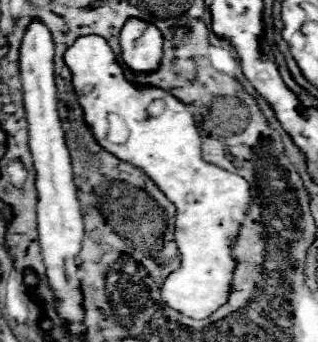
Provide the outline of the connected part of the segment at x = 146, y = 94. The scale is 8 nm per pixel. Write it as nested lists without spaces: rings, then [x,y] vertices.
[[[85,35],[79,37],[65,53],[65,63],[73,73],[73,85],[79,95],[79,103],[85,111],[85,123],[93,131],[97,143],[113,153],[117,159],[127,161],[143,169],[157,187],[169,197],[169,201],[177,207],[177,221],[175,221],[175,241],[181,253],[181,267],[171,273],[163,283],[163,299],[167,305],[177,309],[179,313],[205,319],[213,315],[221,305],[229,301],[231,285],[233,285],[233,271],[237,269],[239,261],[233,255],[233,243],[239,237],[241,217],[249,213],[253,205],[251,185],[237,173],[229,173],[221,167],[215,167],[201,157],[201,135],[195,127],[193,113],[189,105],[181,103],[169,91],[155,87],[155,85],[137,85],[125,79],[123,67],[119,65],[113,49],[109,43],[99,35]]]

